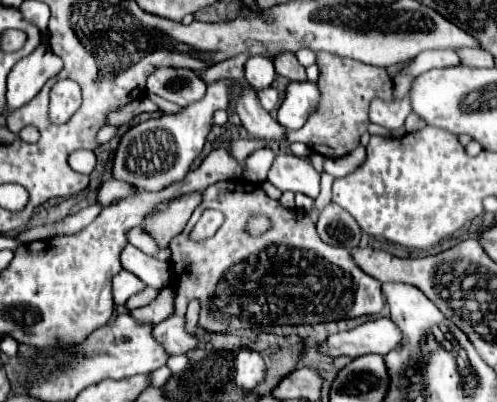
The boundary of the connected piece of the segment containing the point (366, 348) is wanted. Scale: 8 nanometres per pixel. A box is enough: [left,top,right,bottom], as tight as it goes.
[320,317,402,357]

